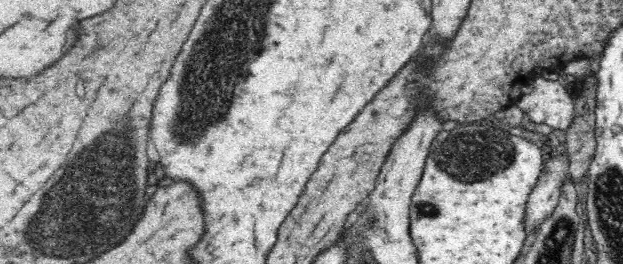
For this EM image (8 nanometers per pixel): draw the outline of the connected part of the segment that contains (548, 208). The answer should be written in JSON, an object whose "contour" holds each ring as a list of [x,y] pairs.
{"contour":[[[567,154],[552,157],[544,163],[544,170],[527,199],[527,225],[523,225],[527,231],[533,231],[537,235],[541,224],[551,217],[559,201],[561,181],[569,176],[568,167]]]}

